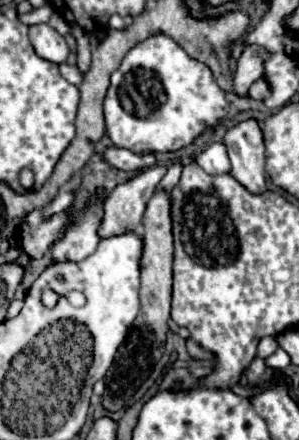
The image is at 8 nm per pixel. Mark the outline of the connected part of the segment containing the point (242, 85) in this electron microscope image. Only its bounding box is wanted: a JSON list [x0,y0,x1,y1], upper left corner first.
[233,44,267,98]

